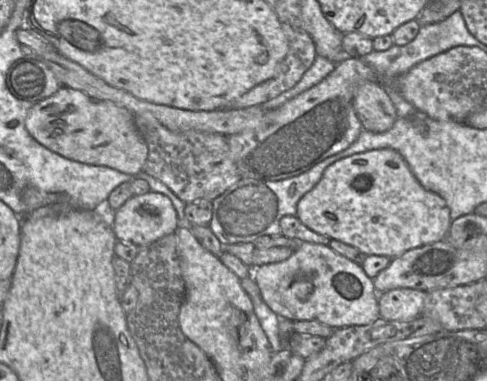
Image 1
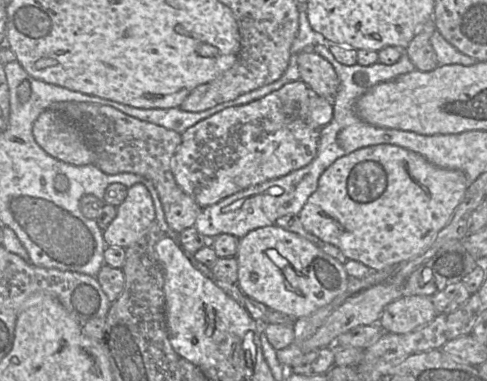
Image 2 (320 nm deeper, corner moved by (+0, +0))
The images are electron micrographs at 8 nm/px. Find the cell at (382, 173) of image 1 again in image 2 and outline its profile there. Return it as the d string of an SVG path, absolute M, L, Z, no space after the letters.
M379 144L358 149L330 165L298 217L306 231L336 246L348 260L360 262L371 271L381 271L423 254L450 221L468 186L462 171L439 168L415 152Z

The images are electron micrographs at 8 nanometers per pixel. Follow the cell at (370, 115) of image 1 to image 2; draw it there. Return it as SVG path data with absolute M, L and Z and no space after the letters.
M313 49L302 51L297 56L297 63L302 80L313 93L333 99L338 91L340 80L334 67Z

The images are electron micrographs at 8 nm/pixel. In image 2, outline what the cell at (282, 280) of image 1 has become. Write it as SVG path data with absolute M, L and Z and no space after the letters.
M277 225L257 228L239 239L237 285L248 297L295 319L312 314L342 294L349 275L344 266L306 238Z

